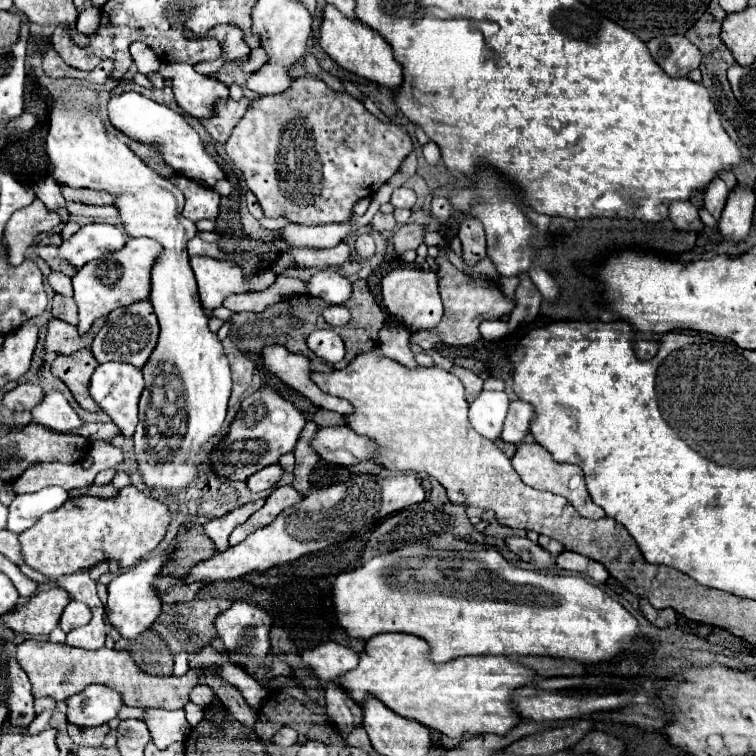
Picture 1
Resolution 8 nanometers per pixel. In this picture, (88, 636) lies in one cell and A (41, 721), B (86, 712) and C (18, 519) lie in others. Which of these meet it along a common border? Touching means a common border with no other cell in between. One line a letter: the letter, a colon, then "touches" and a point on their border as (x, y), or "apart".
A: apart
B: apart
C: apart

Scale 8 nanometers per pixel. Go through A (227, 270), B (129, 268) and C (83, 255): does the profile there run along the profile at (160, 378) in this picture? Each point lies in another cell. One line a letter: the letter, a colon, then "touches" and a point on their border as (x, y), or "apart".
A: touches (196, 287)
B: touches (155, 262)
C: touches (124, 230)

